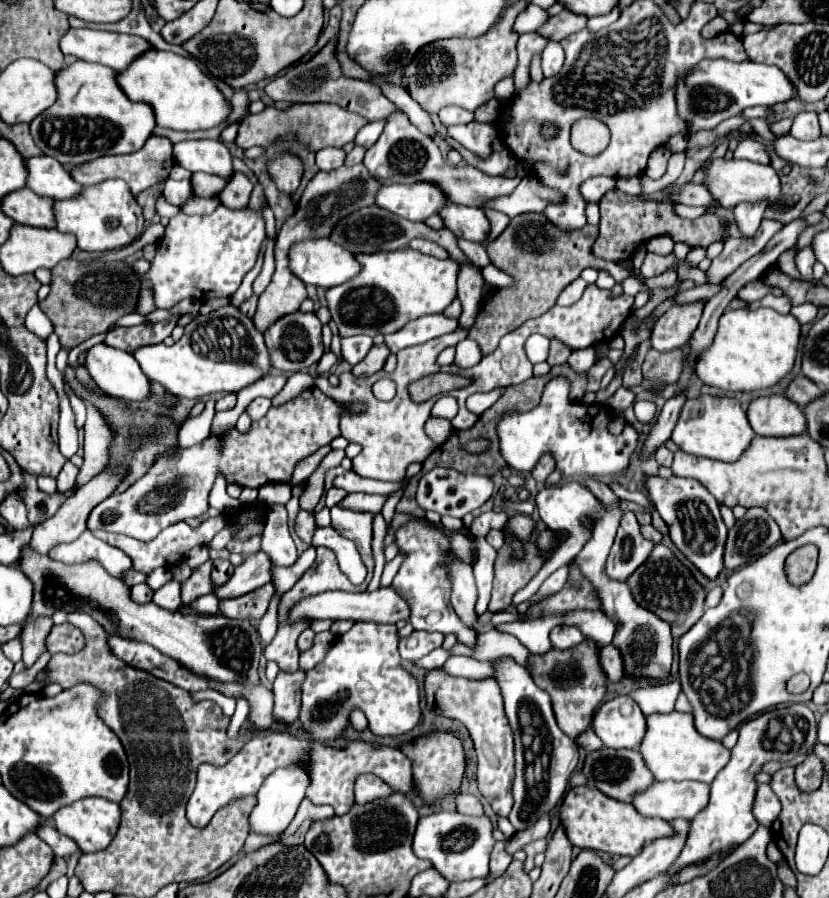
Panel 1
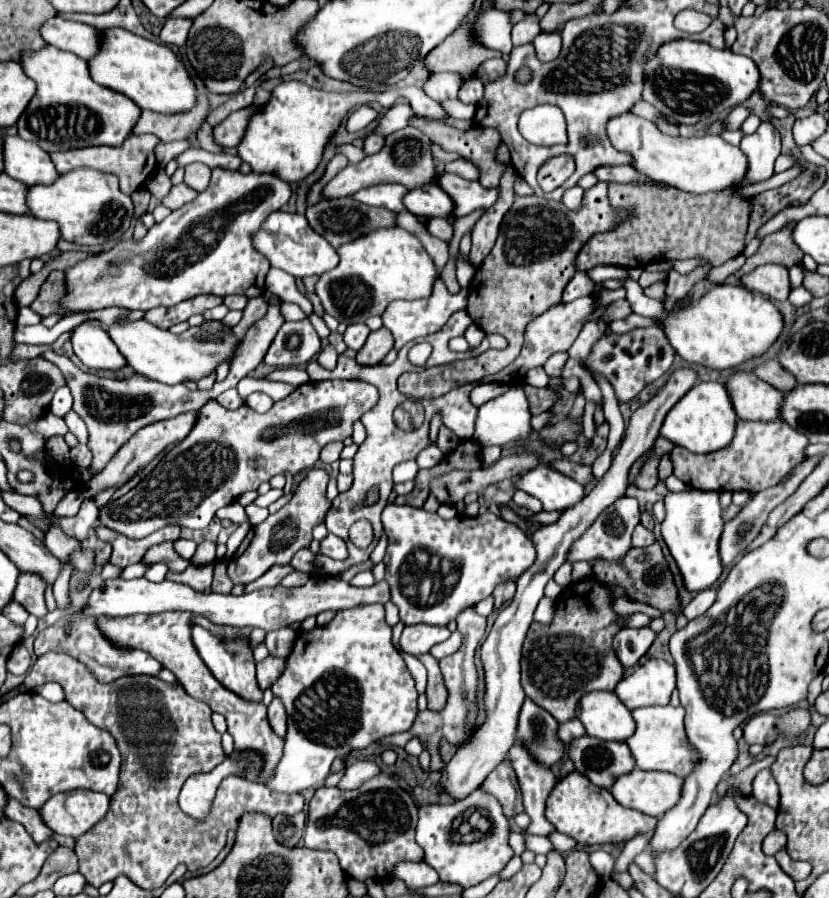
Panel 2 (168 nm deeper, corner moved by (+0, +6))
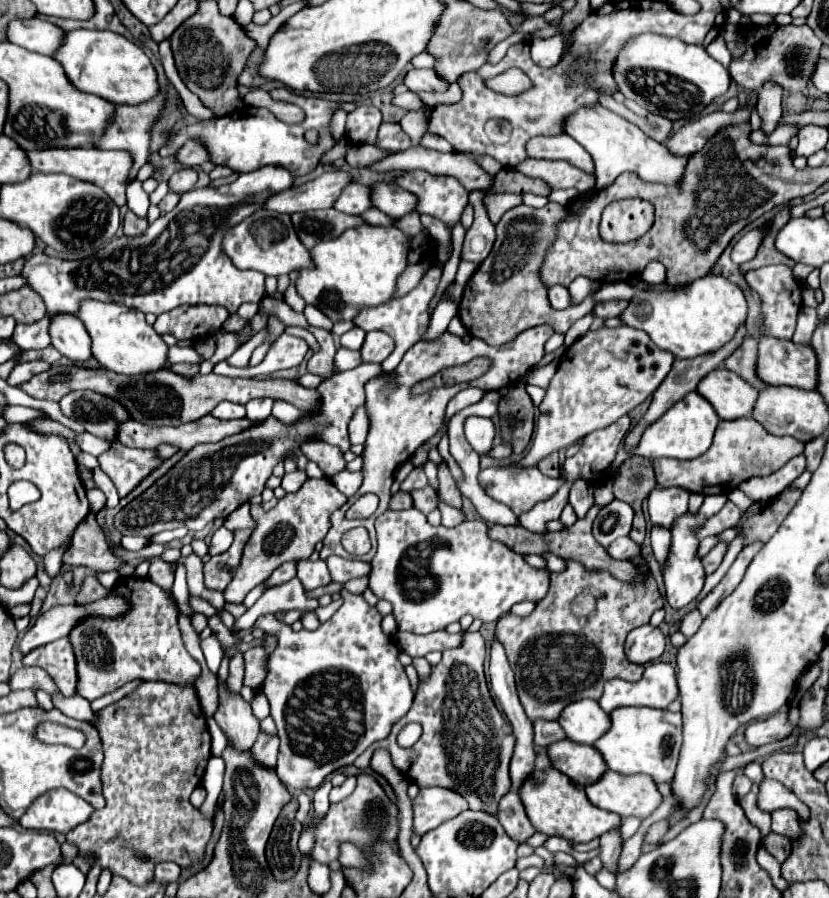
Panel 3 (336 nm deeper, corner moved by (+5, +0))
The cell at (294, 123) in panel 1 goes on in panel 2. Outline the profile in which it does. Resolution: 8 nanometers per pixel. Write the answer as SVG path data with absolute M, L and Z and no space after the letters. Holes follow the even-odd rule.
M245 107L245 109L231 113L225 121L215 125L213 127L215 143L219 147L225 147L225 149L235 147L235 143L239 143L243 139L243 133L245 133L247 121L251 119L251 113L255 113L255 107Z

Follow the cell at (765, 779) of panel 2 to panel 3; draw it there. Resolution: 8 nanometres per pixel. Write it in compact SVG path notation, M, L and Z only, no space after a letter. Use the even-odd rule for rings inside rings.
M750 763L750 765L744 769L744 775L746 775L752 783L756 783L756 785L760 785L760 783L762 783L762 779L764 779L762 767L760 767L758 763Z

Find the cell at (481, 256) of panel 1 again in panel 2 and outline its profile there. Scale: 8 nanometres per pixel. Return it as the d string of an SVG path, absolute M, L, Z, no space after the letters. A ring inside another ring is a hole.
M441 217L429 219L427 221L427 231L429 231L429 235L439 237L443 241L451 241L451 237L453 237L453 225L447 219L441 219Z

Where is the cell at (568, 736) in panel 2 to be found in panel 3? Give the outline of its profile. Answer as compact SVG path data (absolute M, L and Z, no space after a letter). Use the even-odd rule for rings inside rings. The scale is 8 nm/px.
M534 721L534 737L536 737L536 745L538 747L548 747L550 743L562 741L566 737L566 733L562 731L562 725L556 721Z

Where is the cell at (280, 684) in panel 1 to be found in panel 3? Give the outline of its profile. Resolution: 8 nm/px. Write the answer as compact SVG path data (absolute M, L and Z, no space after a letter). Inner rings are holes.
M262 731L252 747L252 755L258 763L262 763L266 767L274 767L276 755L278 755L278 745L280 745L280 739L276 735L268 735Z

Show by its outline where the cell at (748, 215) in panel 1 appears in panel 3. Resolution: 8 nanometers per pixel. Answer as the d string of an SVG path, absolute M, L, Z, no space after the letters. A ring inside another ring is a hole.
M766 83L762 87L760 99L758 99L758 115L762 119L762 133L770 135L778 127L778 119L782 117L782 89L776 83Z

